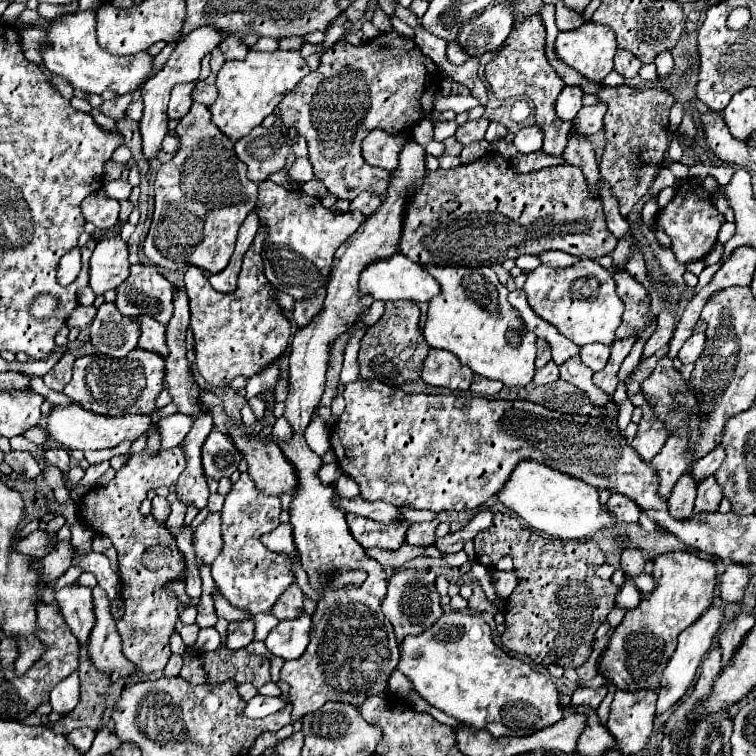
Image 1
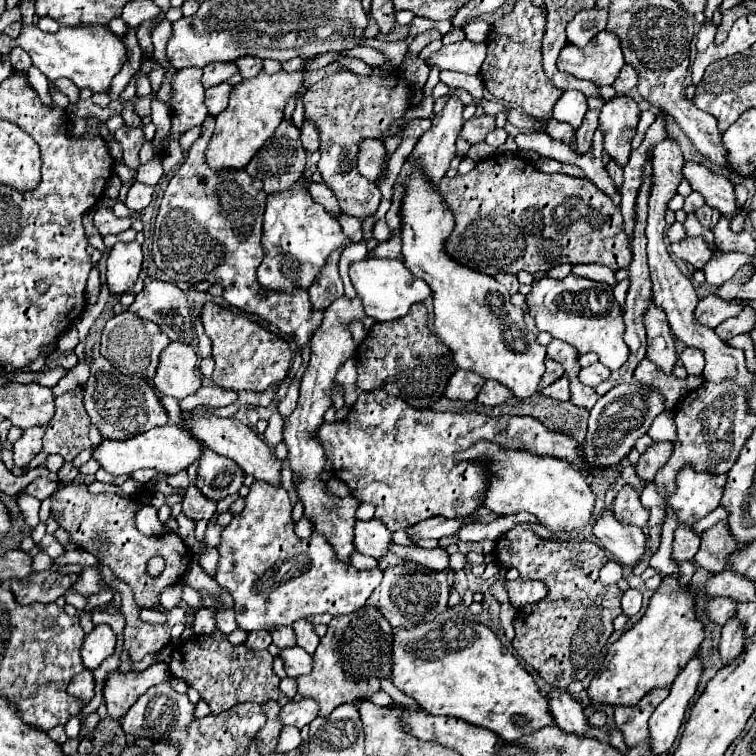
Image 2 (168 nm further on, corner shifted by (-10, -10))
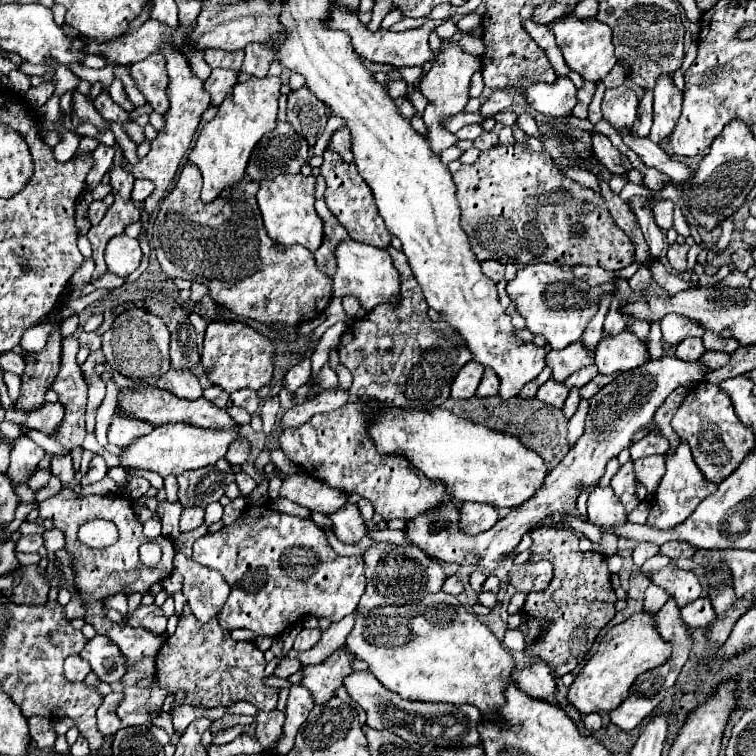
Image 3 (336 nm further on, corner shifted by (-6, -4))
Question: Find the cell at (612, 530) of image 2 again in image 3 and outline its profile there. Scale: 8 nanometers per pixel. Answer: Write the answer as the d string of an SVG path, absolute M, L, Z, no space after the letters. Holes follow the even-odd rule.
M597 486L591 490L587 500L587 510L589 510L589 522L601 524L605 528L613 524L623 524L627 518L623 504L617 500L617 496L609 486L607 488Z

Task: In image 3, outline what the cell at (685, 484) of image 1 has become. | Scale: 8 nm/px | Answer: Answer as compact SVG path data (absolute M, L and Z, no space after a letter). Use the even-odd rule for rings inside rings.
M667 542L667 544L663 544L659 548L659 554L669 556L673 560L677 560L677 558L691 558L693 552L695 550L691 546L687 546L687 544L683 544L683 542Z

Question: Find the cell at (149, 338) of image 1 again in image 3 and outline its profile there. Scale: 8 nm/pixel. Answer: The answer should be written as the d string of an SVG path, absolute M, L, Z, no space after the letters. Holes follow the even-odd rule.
M169 370L165 376L161 376L161 380L157 382L157 388L167 390L185 400L199 400L203 394L203 388L193 372Z

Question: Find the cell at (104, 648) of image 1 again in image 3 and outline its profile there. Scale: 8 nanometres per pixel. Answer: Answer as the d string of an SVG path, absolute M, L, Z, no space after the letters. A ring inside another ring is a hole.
M111 692L109 696L105 696L103 704L97 710L97 724L99 724L99 732L103 736L111 738L121 728L121 722L119 722L119 718L115 714L115 710L119 706L119 700L123 700L121 696L123 696L121 692Z

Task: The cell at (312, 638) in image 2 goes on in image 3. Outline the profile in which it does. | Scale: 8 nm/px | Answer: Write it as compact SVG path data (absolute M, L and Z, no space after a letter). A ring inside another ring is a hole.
M301 630L301 632L297 634L297 638L295 638L293 648L295 648L297 652L305 652L305 650L313 648L315 642L319 642L319 636L321 636L319 630Z

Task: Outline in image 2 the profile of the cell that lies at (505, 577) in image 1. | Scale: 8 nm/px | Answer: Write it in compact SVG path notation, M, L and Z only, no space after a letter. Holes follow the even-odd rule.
M517 578L517 580L511 580L507 582L507 592L509 592L509 602L511 606L515 608L521 608L529 602L539 602L547 592L545 584L543 582L535 582L535 580L523 580L523 578Z

